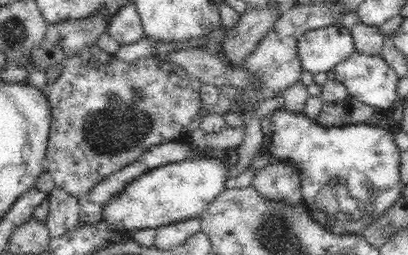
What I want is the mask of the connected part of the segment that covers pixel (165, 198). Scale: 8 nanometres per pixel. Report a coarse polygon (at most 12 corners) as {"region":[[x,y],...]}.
{"region":[[205,153],[138,176],[102,220],[136,232],[202,212],[229,187]]}

